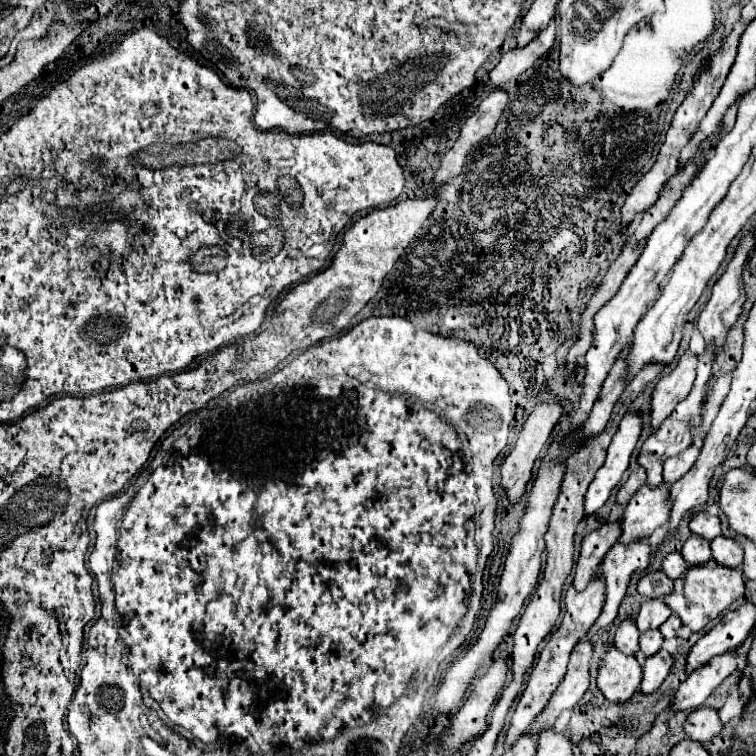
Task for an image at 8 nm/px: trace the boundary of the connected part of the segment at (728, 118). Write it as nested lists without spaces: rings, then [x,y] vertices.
[[[739,99],[727,109],[727,113],[723,115],[723,125],[721,125],[721,129],[727,133],[727,131],[731,131],[731,127],[733,127],[733,123],[735,123],[735,115],[737,115],[737,107],[739,107]]]

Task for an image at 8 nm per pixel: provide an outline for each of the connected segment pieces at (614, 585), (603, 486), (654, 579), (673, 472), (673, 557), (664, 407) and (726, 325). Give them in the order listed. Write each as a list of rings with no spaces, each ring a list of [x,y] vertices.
[[[643,539],[643,543],[637,543],[637,547],[619,547],[619,543],[611,547],[611,551],[605,555],[601,565],[597,567],[597,577],[605,581],[605,603],[603,603],[601,615],[593,623],[591,631],[579,641],[589,641],[599,629],[615,621],[617,609],[627,593],[631,577],[649,567],[649,555],[651,555],[651,547],[647,539]]]
[[[639,409],[629,411],[615,435],[615,441],[609,445],[607,459],[603,467],[597,471],[587,495],[585,495],[585,513],[595,513],[611,495],[611,489],[621,481],[625,469],[629,467],[629,459],[633,455],[633,449],[641,437],[643,431],[643,417]]]
[[[663,571],[643,575],[637,585],[637,591],[645,599],[663,599],[665,595],[671,593],[671,589],[673,589],[673,581]]]
[[[695,435],[693,443],[689,445],[687,451],[675,455],[675,457],[669,457],[663,465],[663,479],[667,485],[673,485],[677,479],[681,479],[697,461],[699,457],[699,451],[701,451],[701,435]]]
[[[669,553],[669,555],[663,559],[663,571],[665,571],[671,579],[679,579],[687,569],[689,569],[689,565],[687,565],[685,559],[681,557],[681,553]]]
[[[689,349],[679,357],[671,373],[661,377],[657,383],[653,395],[651,395],[651,425],[653,431],[659,429],[659,423],[671,415],[675,405],[685,399],[685,395],[691,391],[691,385],[695,381],[695,367],[697,367],[697,355]]]
[[[747,235],[743,237],[733,261],[729,263],[727,271],[723,273],[723,277],[715,283],[713,287],[713,295],[709,299],[709,303],[705,305],[703,313],[699,315],[699,321],[697,321],[697,327],[701,331],[701,335],[705,337],[707,341],[707,347],[713,347],[713,355],[715,359],[719,357],[719,353],[723,351],[725,347],[725,341],[727,341],[727,333],[729,329],[735,325],[735,321],[739,319],[741,311],[743,311],[743,303],[745,303],[745,291],[743,291],[743,281],[741,281],[741,271],[743,271],[743,265],[745,265],[745,259],[747,255],[751,255],[755,249],[755,241],[753,241],[753,235]]]

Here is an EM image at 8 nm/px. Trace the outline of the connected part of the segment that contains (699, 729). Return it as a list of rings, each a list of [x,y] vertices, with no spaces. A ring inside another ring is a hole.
[[[711,707],[695,709],[685,721],[685,733],[689,735],[689,739],[699,743],[709,743],[721,731],[723,731],[723,723],[719,719],[719,713],[717,709]]]

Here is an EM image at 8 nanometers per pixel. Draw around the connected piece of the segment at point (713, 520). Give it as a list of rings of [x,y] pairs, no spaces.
[[[701,511],[701,513],[693,515],[693,519],[691,519],[691,523],[689,523],[689,529],[691,529],[695,535],[707,539],[707,541],[713,541],[715,537],[723,535],[719,517],[717,517],[717,515],[711,515],[711,513],[707,513],[707,511]]]

